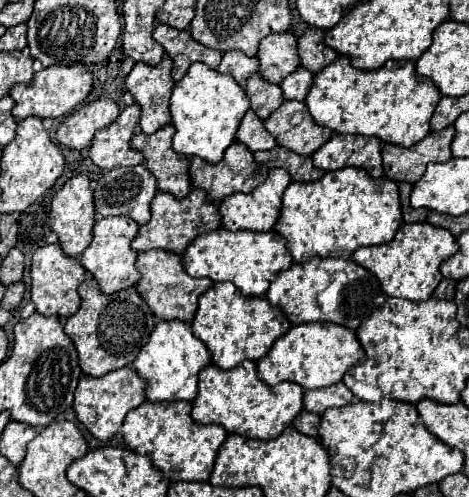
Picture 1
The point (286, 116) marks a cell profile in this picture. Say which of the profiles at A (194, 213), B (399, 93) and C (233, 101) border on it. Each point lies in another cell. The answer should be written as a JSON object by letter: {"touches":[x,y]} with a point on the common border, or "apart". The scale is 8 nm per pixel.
{"A":"apart","B":{"touches":[314,121]},"C":"apart"}

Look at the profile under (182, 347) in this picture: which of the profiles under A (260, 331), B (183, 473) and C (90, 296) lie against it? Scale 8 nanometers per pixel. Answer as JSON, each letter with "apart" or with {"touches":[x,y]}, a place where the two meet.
{"A":{"touches":[202,342]},"B":{"touches":[169,400]},"C":{"touches":[145,344]}}

